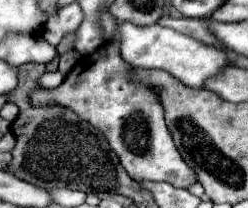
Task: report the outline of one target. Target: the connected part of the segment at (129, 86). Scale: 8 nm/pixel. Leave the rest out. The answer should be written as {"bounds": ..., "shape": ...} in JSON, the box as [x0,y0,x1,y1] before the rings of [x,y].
{"bounds":[31,41,195,187],"shape":[[[115,41],[99,47],[93,55],[83,55],[71,69],[65,81],[55,89],[37,87],[31,91],[33,107],[49,107],[51,103],[75,111],[83,121],[91,123],[99,133],[105,135],[109,147],[119,155],[123,169],[133,179],[167,181],[175,187],[187,187],[195,183],[195,173],[181,159],[169,129],[163,121],[163,109],[157,103],[149,87],[139,87],[127,79],[127,65],[119,55]]]}

